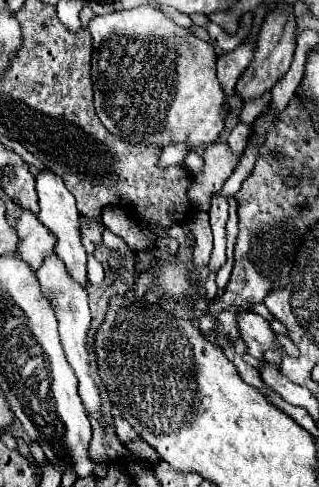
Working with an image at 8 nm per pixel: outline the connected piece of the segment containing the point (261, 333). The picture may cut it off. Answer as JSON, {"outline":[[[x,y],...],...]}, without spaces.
{"outline":[[[255,312],[239,314],[239,334],[247,342],[249,354],[255,358],[263,358],[267,350],[281,350],[277,334],[271,330],[269,320]]]}

